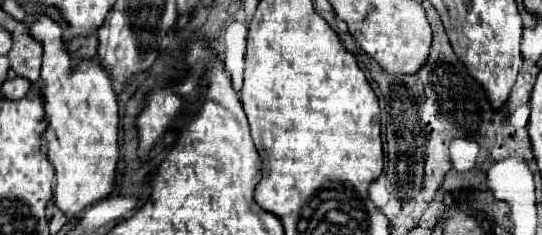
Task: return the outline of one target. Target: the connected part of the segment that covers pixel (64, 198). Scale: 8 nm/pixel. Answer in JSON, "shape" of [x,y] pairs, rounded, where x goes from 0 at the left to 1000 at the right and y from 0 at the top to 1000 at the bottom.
{"shape":[[[65,68],[65,94],[54,111],[65,170],[79,187],[79,289],[76,332],[83,340],[83,485],[87,485],[87,553],[79,596],[87,604],[90,681],[101,715],[105,783],[101,783],[101,868],[124,928],[146,928],[146,911],[168,877],[197,843],[212,800],[212,740],[220,689],[220,451],[216,409],[205,374],[205,340],[194,298],[179,272],[179,255],[153,255],[131,298],[131,238],[120,230],[120,187],[113,170],[113,111],[94,77]]]}

